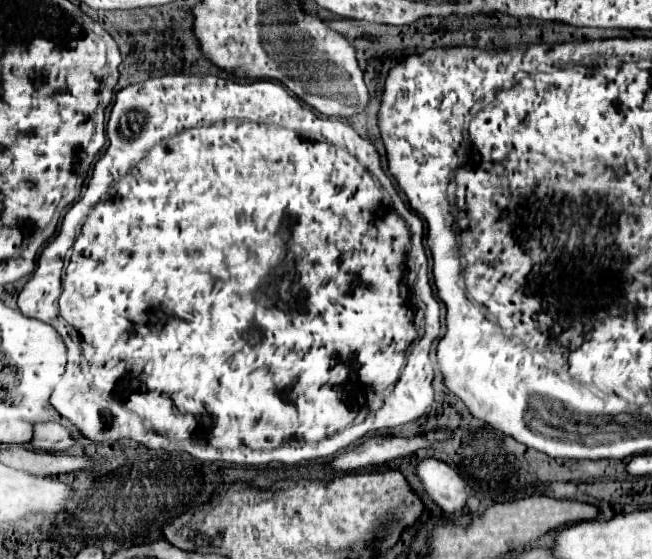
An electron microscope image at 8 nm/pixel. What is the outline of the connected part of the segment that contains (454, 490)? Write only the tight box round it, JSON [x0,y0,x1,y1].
[417,458,469,512]

